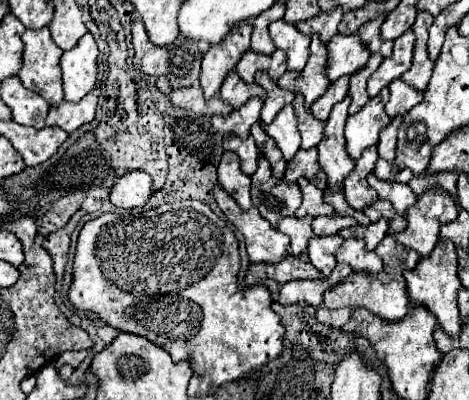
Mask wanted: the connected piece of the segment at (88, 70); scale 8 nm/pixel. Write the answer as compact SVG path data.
M86 33L78 39L76 47L64 51L60 59L62 81L64 81L64 99L78 101L90 93L96 85L96 59L98 47L92 33Z

